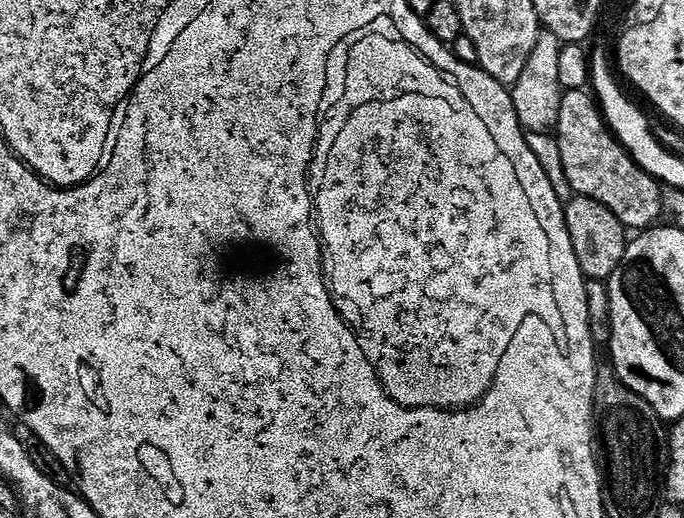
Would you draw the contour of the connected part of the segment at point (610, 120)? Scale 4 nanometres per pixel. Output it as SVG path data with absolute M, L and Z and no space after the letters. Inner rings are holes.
M598 48L590 54L590 82L597 97L597 101L604 113L608 127L612 129L613 135L627 148L629 155L637 165L649 176L657 181L665 182L668 178L668 155L664 144L659 141L652 132L652 126L647 116L624 94L612 76L608 54Z

